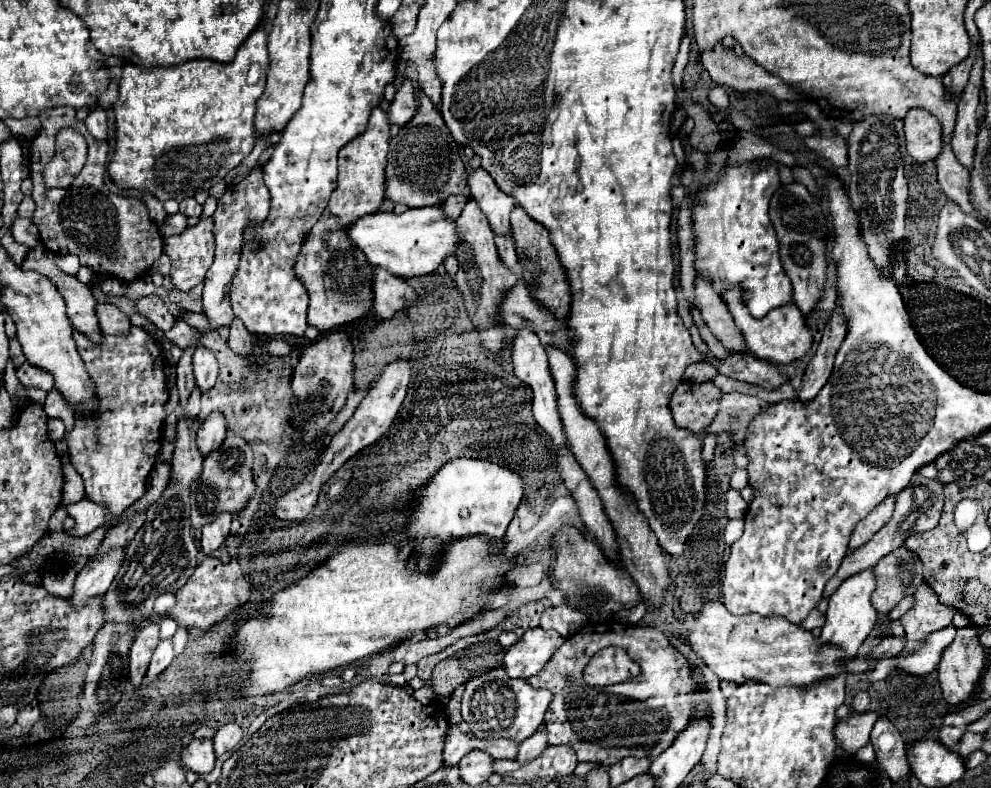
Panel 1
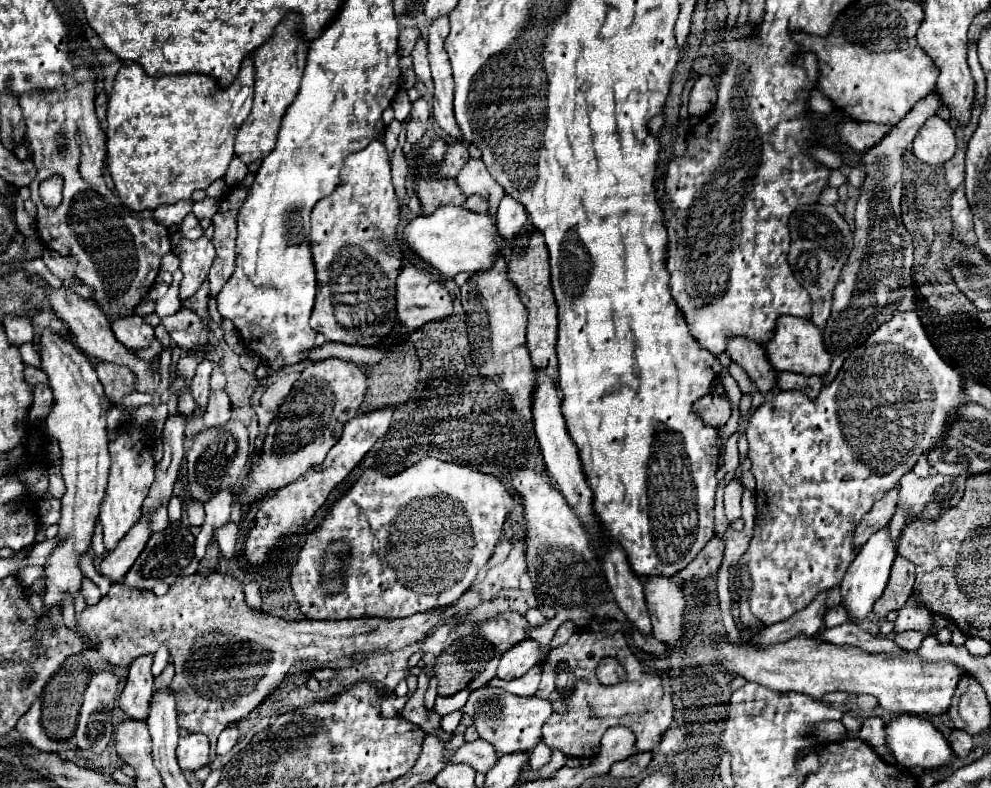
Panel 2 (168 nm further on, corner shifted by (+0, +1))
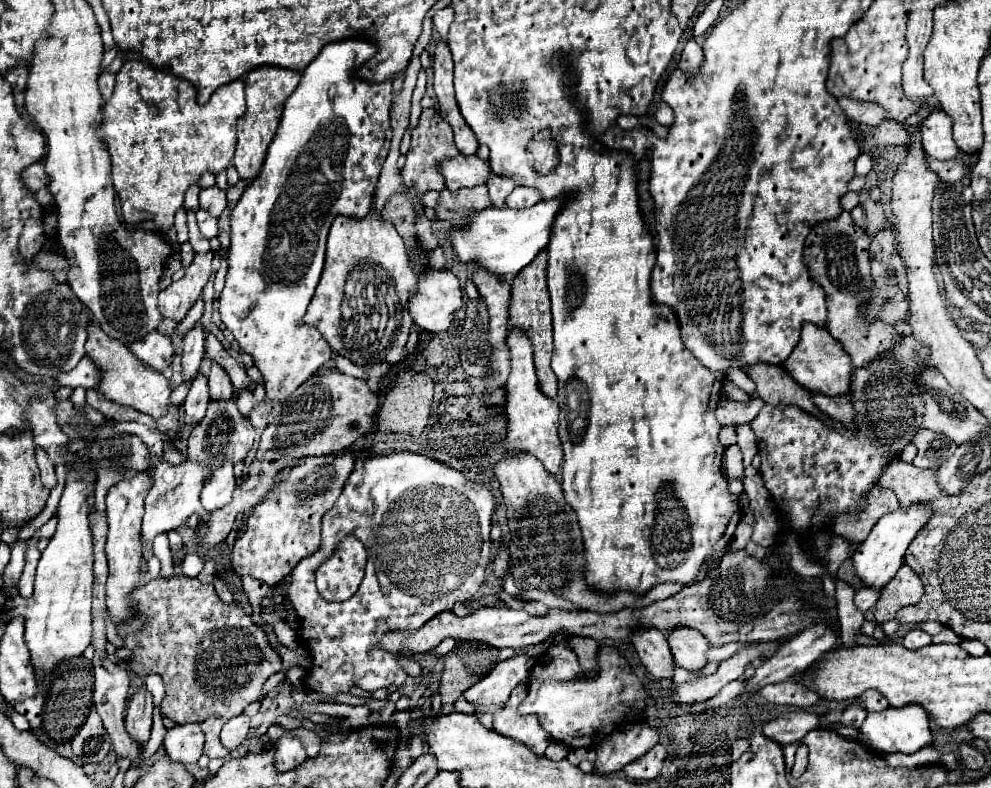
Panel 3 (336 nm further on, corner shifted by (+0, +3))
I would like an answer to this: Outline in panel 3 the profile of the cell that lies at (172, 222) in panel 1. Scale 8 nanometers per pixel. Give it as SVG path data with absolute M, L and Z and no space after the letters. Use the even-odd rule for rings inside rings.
M200 209L196 213L196 219L198 219L198 227L202 231L204 237L212 239L218 235L218 217L210 217L210 213L206 213L204 209Z

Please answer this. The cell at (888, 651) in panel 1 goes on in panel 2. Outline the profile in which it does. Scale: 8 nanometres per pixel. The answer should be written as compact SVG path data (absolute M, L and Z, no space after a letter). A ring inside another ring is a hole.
M904 631L904 633L896 633L896 643L902 647L902 649L908 649L908 651L914 651L920 647L922 643L922 633L918 631Z

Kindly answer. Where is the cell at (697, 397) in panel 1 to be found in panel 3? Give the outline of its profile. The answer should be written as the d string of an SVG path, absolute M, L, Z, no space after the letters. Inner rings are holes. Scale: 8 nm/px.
M760 397L750 399L748 403L736 403L722 399L722 403L716 409L716 419L722 425L742 425L742 423L752 423L754 417L760 413L764 407L764 401Z

